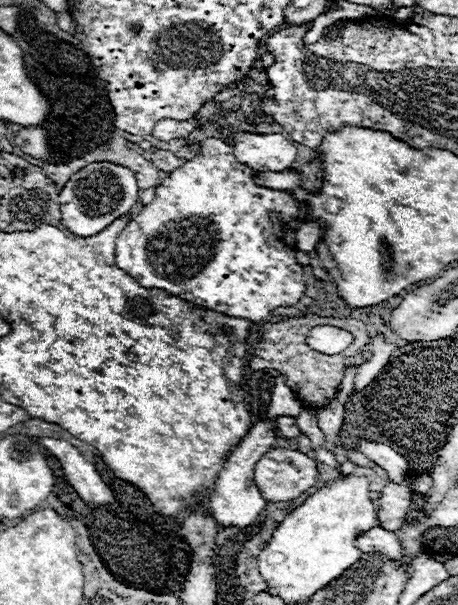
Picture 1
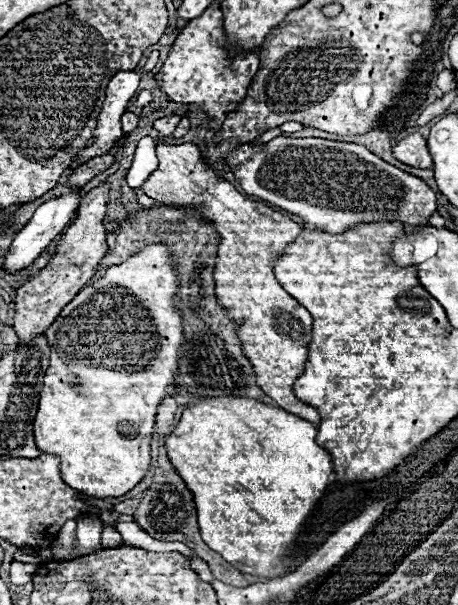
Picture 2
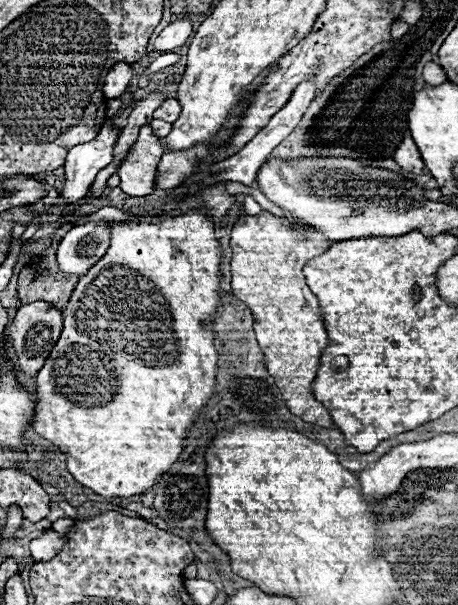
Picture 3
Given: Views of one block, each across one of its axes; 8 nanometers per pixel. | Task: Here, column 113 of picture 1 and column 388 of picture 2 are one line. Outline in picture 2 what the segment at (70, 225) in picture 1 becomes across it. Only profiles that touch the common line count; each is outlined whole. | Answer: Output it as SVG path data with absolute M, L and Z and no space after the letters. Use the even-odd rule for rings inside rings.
M278 136L278 138L270 140L268 144L252 144L250 142L250 144L244 144L244 146L236 148L236 150L232 150L226 156L226 164L234 172L236 180L242 184L242 188L246 190L246 194L256 196L256 198L260 198L260 200L264 200L264 202L268 202L272 206L278 206L278 208L282 208L282 210L286 210L286 212L302 218L304 220L304 228L316 230L316 232L340 234L340 232L346 232L348 228L354 228L360 222L406 222L406 224L412 224L412 226L428 226L428 220L436 212L436 206L438 206L436 204L436 192L428 184L424 184L424 180L420 180L418 176L412 176L412 174L408 174L408 172L404 172L404 170L400 170L400 168L396 168L396 166L380 160L378 156L374 156L372 152L368 152L364 146L352 144L352 142L334 142L334 140L322 140L322 138L284 138L284 136ZM234 160L242 160L236 166L236 170L234 170Z

